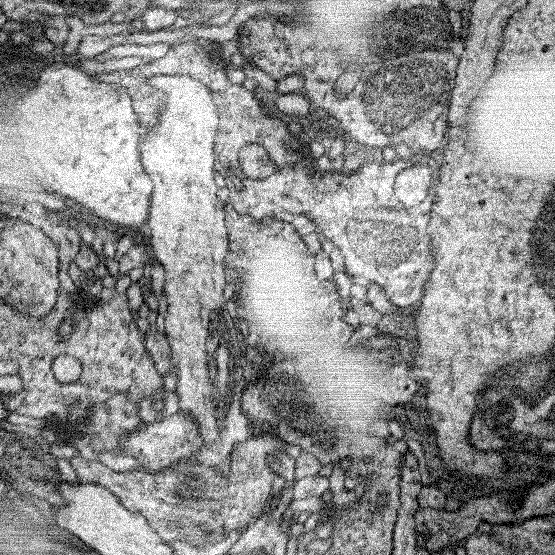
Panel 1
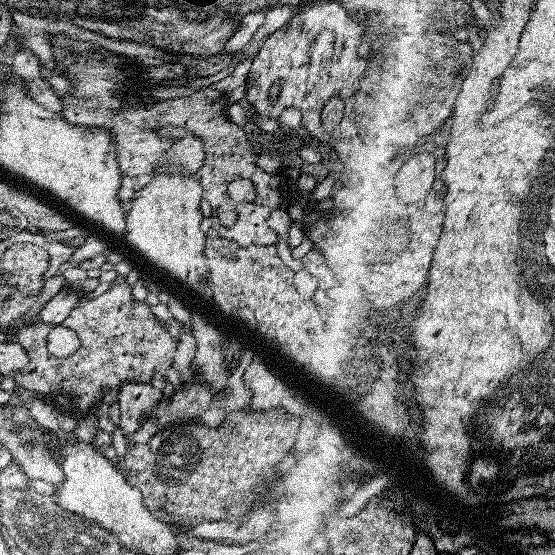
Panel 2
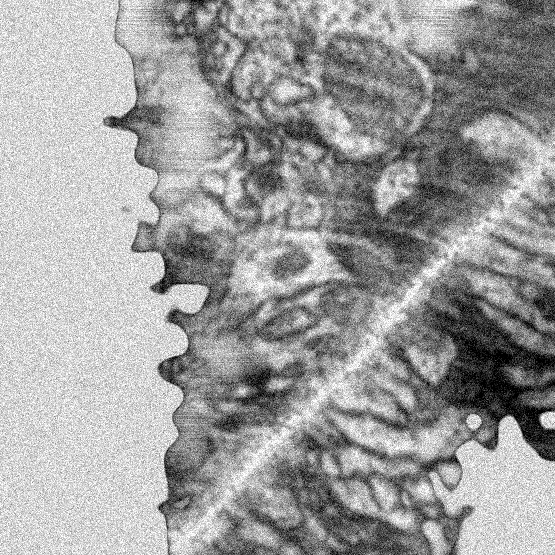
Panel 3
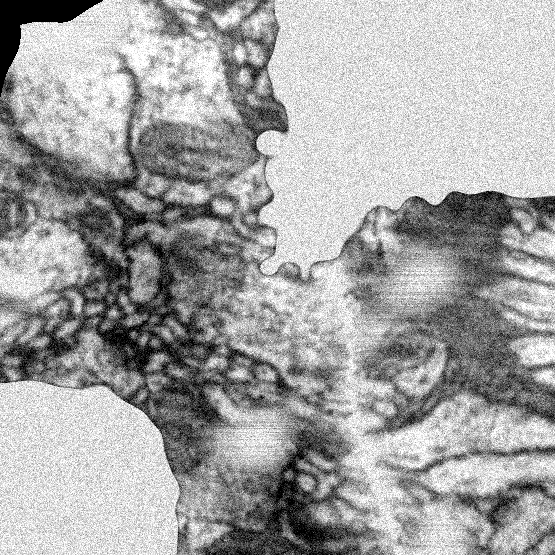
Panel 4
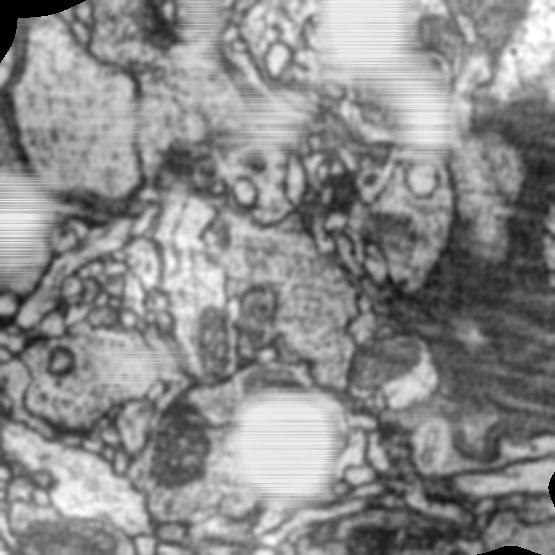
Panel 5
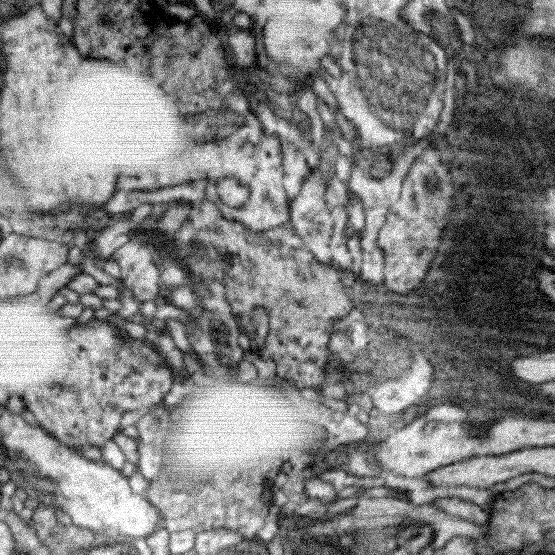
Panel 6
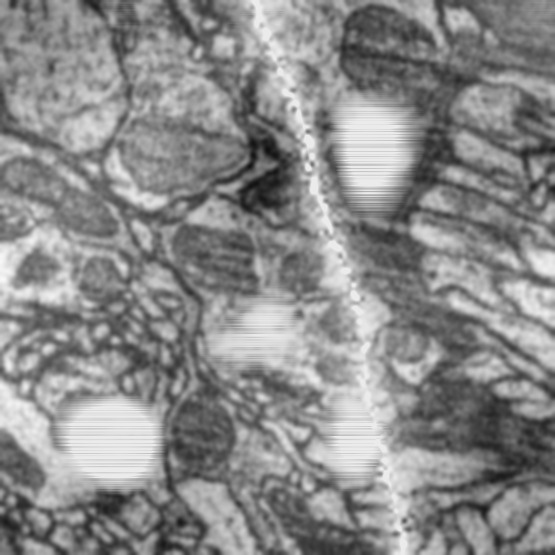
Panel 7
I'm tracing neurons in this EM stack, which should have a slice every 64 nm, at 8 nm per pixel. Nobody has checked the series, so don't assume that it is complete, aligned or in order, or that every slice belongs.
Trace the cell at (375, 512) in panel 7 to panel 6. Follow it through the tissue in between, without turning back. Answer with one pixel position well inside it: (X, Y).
(319, 489)

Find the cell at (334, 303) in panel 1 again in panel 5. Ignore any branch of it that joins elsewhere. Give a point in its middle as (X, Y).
(315, 302)

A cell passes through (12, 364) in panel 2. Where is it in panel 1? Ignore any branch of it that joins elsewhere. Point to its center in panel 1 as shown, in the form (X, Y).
(10, 385)

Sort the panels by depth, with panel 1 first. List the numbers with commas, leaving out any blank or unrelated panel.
1, 2, 5, 6, 4, 3, 7

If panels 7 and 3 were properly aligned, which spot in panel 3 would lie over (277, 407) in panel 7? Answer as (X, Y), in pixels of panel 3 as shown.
(261, 405)

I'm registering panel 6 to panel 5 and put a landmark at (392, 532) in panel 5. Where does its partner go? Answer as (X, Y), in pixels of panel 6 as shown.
(380, 534)

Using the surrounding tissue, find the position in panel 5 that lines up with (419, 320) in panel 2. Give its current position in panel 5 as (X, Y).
(440, 313)

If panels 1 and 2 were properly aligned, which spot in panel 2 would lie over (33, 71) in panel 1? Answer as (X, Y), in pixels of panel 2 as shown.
(10, 115)

